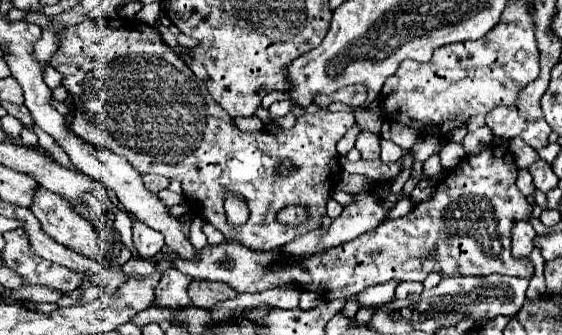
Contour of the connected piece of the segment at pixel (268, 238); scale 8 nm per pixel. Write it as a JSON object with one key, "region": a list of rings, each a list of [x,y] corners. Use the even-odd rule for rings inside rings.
{"region":[[[114,18],[114,20],[88,20],[66,28],[60,40],[56,56],[52,56],[50,66],[62,74],[62,86],[72,94],[74,118],[70,122],[70,132],[80,140],[94,144],[96,148],[124,156],[140,174],[158,174],[166,178],[176,178],[188,200],[192,212],[204,222],[216,226],[228,240],[240,240],[240,244],[256,250],[282,248],[296,236],[320,226],[326,214],[326,198],[332,194],[338,182],[340,164],[336,142],[352,128],[352,112],[330,112],[318,110],[316,114],[302,114],[296,118],[296,126],[280,132],[242,132],[236,128],[234,120],[220,108],[210,96],[206,84],[196,80],[194,72],[178,58],[168,44],[162,40],[154,26],[148,26],[136,18]],[[282,160],[292,160],[294,170],[290,174],[278,174]],[[232,190],[246,198],[250,208],[250,218],[244,226],[230,226],[224,212],[224,194]],[[290,206],[304,206],[312,224],[300,224],[298,228],[286,228],[276,220],[276,214]]]}

